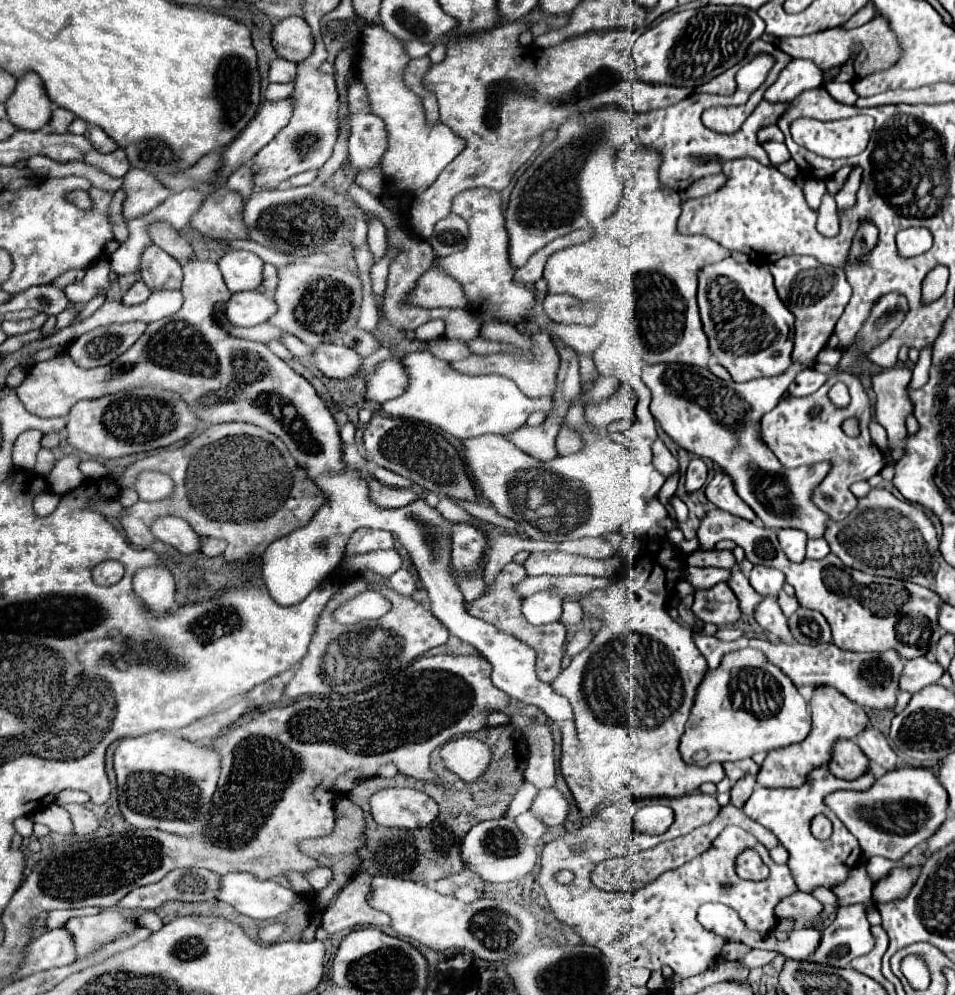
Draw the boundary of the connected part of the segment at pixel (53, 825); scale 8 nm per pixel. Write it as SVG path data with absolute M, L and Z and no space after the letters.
M50 804L44 810L34 812L30 818L36 824L48 826L52 832L58 832L58 834L70 834L72 832L70 814L66 810L62 810L58 804Z

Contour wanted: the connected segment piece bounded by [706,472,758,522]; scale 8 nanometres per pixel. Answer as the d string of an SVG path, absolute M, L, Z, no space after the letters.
M718 472L714 476L714 480L708 482L706 498L712 504L716 504L720 510L730 512L732 516L738 516L738 518L744 518L744 520L752 520L752 522L758 520L756 514L752 512L752 508L736 494L736 490L732 486L732 480L724 472Z

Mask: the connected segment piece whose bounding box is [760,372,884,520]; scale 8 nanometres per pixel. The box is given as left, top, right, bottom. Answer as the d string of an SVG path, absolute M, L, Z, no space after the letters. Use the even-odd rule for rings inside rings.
M848 372L832 374L828 382L816 390L816 394L810 396L786 396L780 398L778 406L764 414L762 418L762 440L768 444L768 448L776 454L776 458L786 468L798 468L798 466L812 466L816 462L832 462L830 472L826 478L816 486L816 506L826 512L832 520L844 520L854 508L856 508L856 496L850 492L850 484L856 480L868 480L870 476L878 474L882 470L882 454L872 442L868 422L872 418L872 408L868 394L864 392L864 386L860 380ZM844 382L850 390L850 404L844 410L834 408L834 404L828 400L828 390L836 384ZM814 406L820 406L820 412L812 416ZM846 418L858 418L860 424L860 436L850 438L842 430L842 422Z

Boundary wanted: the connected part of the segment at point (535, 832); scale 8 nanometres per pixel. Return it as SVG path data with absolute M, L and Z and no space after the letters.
M528 812L522 814L522 816L518 816L516 818L516 824L518 824L518 828L524 834L528 834L528 838L534 838L534 840L538 840L546 832L546 826L540 820L532 818L532 814L528 814Z

